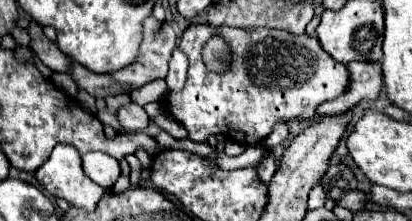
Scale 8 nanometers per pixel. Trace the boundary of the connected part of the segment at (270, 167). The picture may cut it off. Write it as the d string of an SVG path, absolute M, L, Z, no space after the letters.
M269 154L269 156L259 164L259 168L257 168L259 178L261 178L265 184L271 182L271 176L275 174L275 170L277 170L277 164L275 164L275 160L273 160L273 154Z

